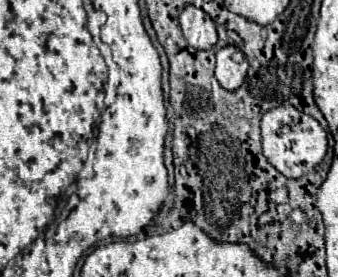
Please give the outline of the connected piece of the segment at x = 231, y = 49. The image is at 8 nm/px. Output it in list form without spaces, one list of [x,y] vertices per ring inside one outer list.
[[[224,46],[216,52],[216,78],[222,88],[236,90],[248,72],[246,56],[236,46]]]

